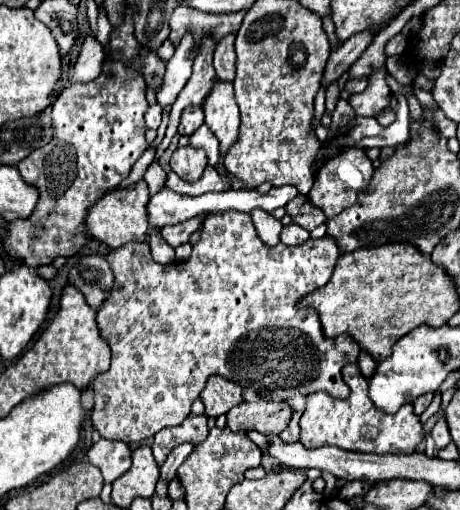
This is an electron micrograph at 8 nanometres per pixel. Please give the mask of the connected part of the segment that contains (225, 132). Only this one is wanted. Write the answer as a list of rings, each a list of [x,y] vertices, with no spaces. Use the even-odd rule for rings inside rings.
[[[216,78],[212,90],[204,98],[202,108],[206,114],[206,126],[220,140],[220,152],[226,154],[226,150],[236,142],[238,126],[240,126],[232,82],[218,82]]]

